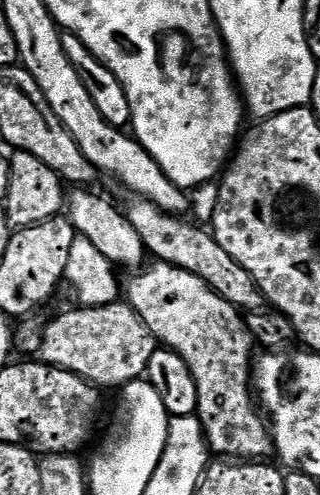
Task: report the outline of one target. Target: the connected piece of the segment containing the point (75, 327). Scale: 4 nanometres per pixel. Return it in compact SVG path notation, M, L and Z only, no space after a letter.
M118 302L99 306L98 308L74 307L74 312L65 312L57 316L45 328L41 336L41 345L37 352L40 363L47 364L51 368L62 368L71 374L81 376L98 389L120 389L122 384L130 384L133 380L142 379L148 373L151 354L155 354L159 347L159 341L147 330L147 326L135 313L128 302Z

